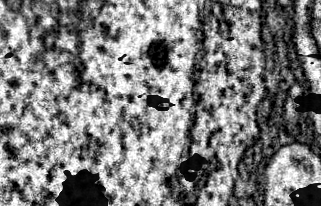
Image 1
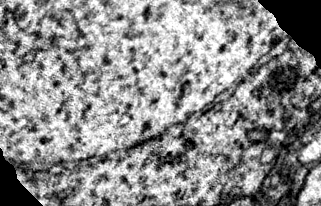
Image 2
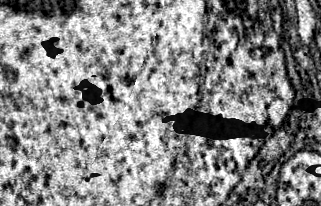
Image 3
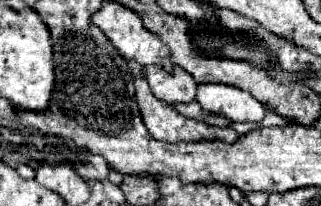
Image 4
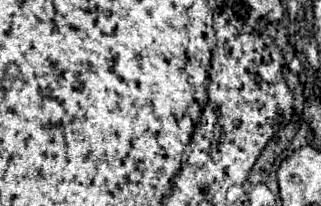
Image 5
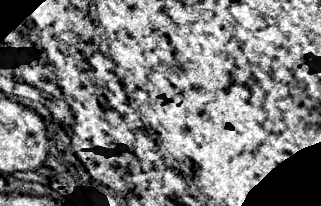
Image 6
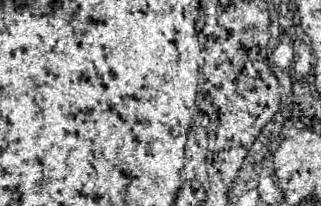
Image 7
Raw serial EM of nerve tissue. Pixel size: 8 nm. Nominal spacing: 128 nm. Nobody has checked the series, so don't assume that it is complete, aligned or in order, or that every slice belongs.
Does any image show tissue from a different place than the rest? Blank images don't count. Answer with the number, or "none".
4

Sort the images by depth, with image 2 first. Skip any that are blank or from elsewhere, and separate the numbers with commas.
2, 3, 5, 7, 6, 1

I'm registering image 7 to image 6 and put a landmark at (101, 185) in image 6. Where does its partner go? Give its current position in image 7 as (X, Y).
(270, 70)

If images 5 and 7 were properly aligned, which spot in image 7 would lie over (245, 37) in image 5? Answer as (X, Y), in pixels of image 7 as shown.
(234, 29)

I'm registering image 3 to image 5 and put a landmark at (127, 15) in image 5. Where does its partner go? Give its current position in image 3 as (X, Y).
(115, 33)

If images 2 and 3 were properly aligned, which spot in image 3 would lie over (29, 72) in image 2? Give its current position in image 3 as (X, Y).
(47, 189)

